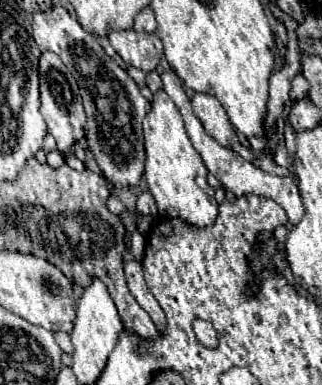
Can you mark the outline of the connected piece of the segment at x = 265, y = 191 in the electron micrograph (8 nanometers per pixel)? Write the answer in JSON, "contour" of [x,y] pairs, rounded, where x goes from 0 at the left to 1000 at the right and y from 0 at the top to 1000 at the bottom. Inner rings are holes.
{"contour":[[[525,184],[525,190],[506,190],[500,205],[506,205],[506,236],[531,252],[531,262],[537,262],[537,268],[550,273],[550,283],[562,288],[562,304],[568,304],[575,335],[581,335],[581,351],[587,351],[599,382],[618,392],[618,403],[624,403],[624,413],[630,413],[643,444],[661,449],[661,455],[680,465],[680,475],[686,475],[705,496],[730,501],[730,512],[780,506],[780,501],[835,512],[835,517],[848,517],[854,527],[866,527],[866,532],[885,543],[885,553],[898,558],[898,574],[910,574],[910,584],[929,579],[935,564],[941,564],[941,553],[947,553],[947,543],[941,543],[941,527],[935,527],[929,491],[922,491],[916,465],[904,465],[904,460],[866,460],[866,455],[835,455],[835,449],[811,444],[804,434],[792,434],[786,423],[761,418],[761,413],[755,413],[748,403],[736,403],[730,392],[717,392],[717,387],[705,387],[705,382],[686,382],[668,361],[655,361],[655,356],[637,345],[624,314],[599,299],[599,288],[593,288],[593,262],[581,257],[556,200],[550,200],[537,184]]]}

